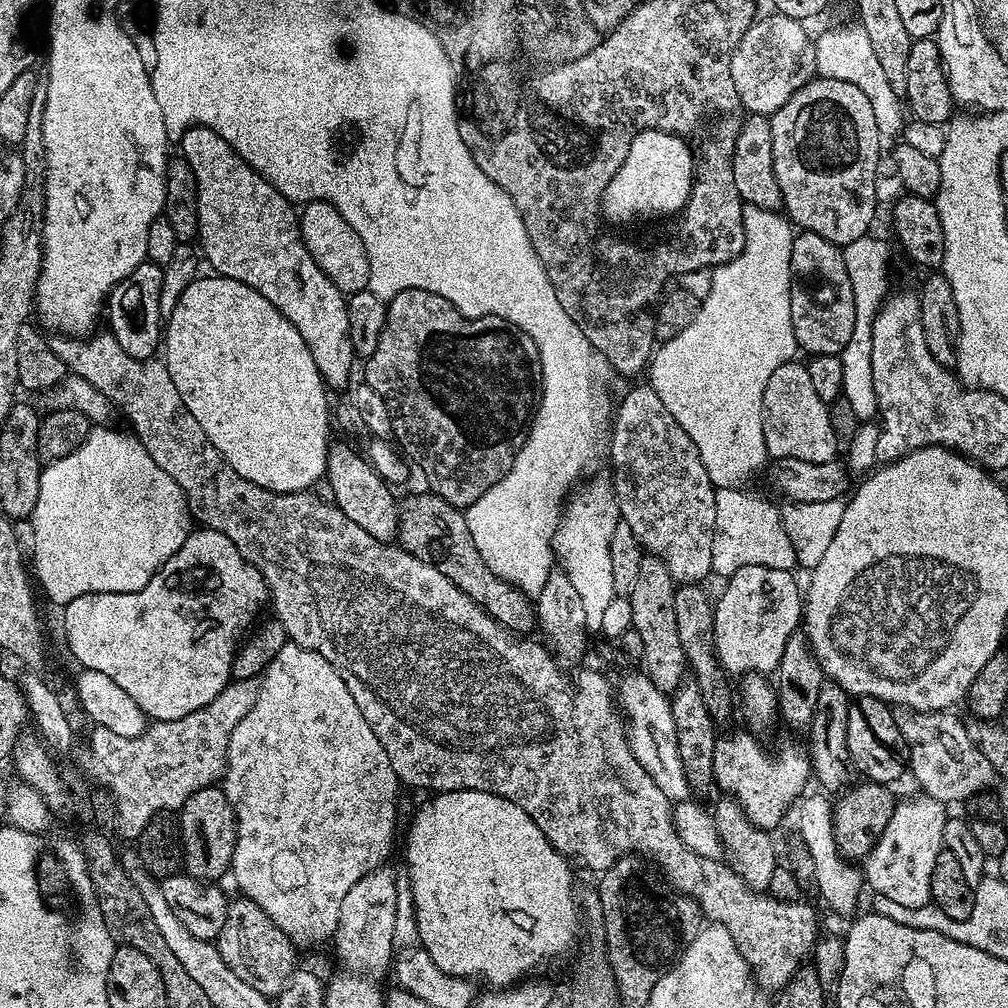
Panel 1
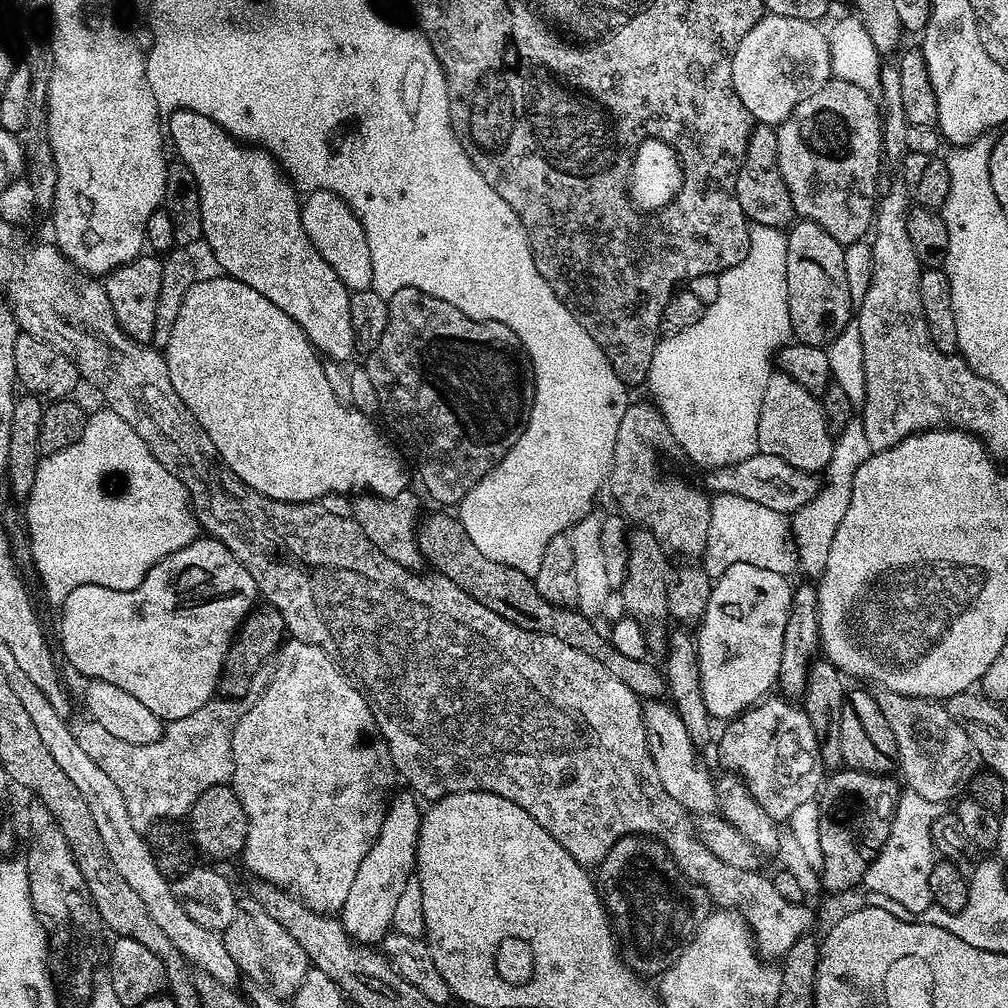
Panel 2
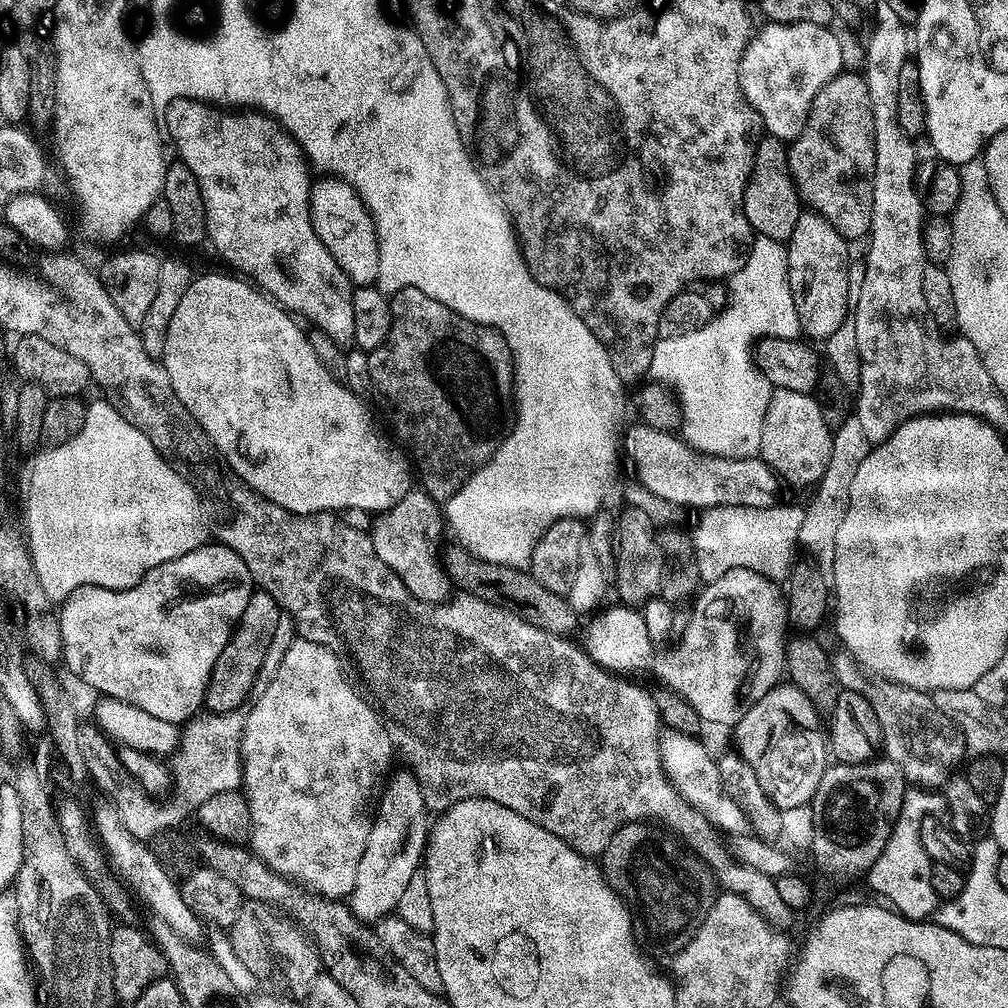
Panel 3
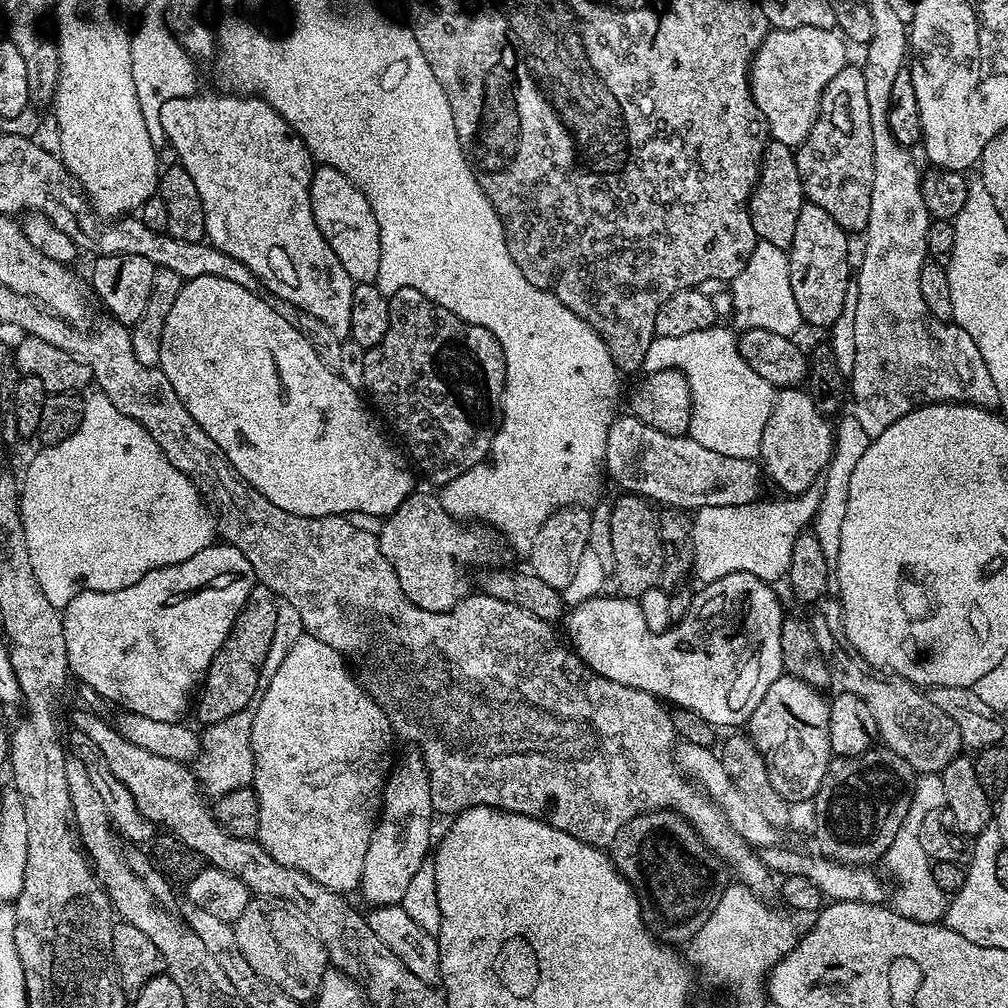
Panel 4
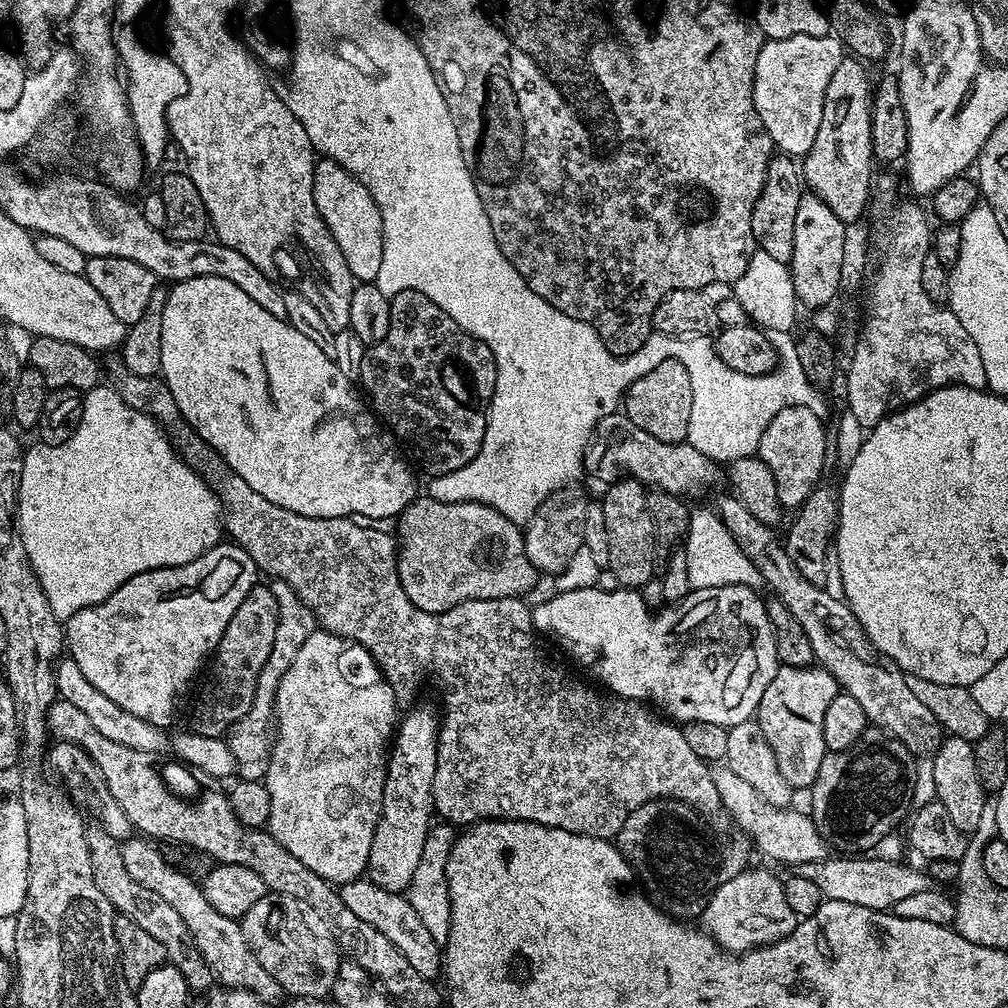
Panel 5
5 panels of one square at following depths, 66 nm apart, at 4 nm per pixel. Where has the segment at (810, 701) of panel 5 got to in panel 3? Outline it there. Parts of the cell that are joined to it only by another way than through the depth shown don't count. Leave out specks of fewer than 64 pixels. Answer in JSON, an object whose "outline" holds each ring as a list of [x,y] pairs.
{"outline":[[[781,682],[762,694],[762,698],[758,698],[758,702],[754,702],[754,706],[750,706],[750,710],[746,710],[746,714],[742,714],[742,718],[734,725],[735,751],[746,762],[750,762],[750,770],[754,770],[762,790],[766,790],[770,802],[774,802],[774,806],[782,810],[808,804],[830,765],[830,748],[826,743],[825,729],[820,729],[820,720],[821,713],[816,711],[816,707],[810,702],[810,698],[806,698],[806,694],[802,694],[802,690],[798,690],[791,682]]]}

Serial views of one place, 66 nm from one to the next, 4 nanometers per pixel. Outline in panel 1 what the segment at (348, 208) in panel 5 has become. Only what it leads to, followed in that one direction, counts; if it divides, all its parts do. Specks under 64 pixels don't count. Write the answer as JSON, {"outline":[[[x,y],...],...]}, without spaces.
{"outline":[[[311,200],[303,205],[299,217],[302,242],[306,250],[310,250],[310,258],[318,262],[318,270],[322,270],[322,274],[326,274],[345,297],[365,291],[370,282],[370,258],[366,258],[366,246],[362,238],[358,238],[358,230],[338,214],[334,205],[321,200]]]}

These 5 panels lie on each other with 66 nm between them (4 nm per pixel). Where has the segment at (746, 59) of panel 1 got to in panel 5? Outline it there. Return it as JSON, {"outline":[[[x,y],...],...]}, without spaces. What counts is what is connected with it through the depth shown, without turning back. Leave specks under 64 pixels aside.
{"outline":[[[798,34],[781,40],[765,39],[754,70],[754,106],[773,145],[783,155],[803,158],[810,146],[814,146],[818,126],[822,126],[826,86],[830,86],[830,78],[834,78],[834,70],[838,70],[845,56],[844,45],[832,34]]]}

